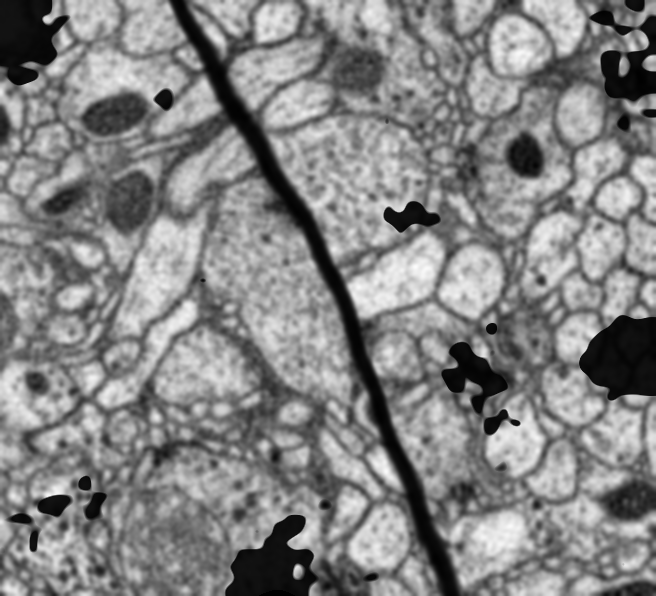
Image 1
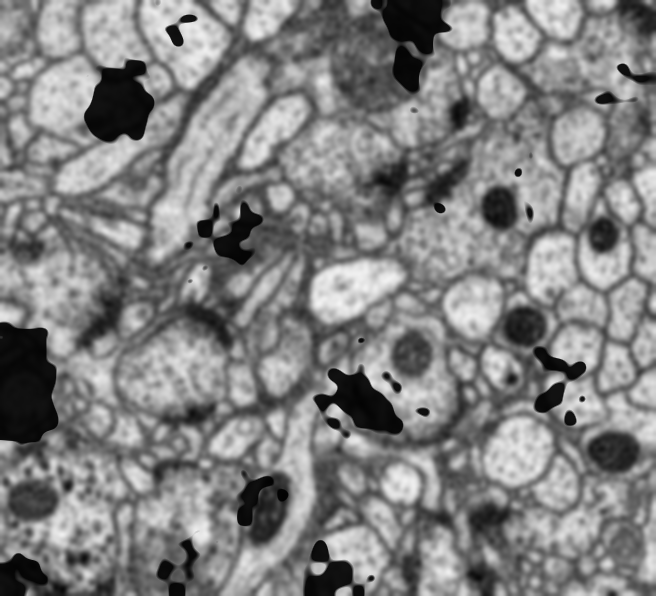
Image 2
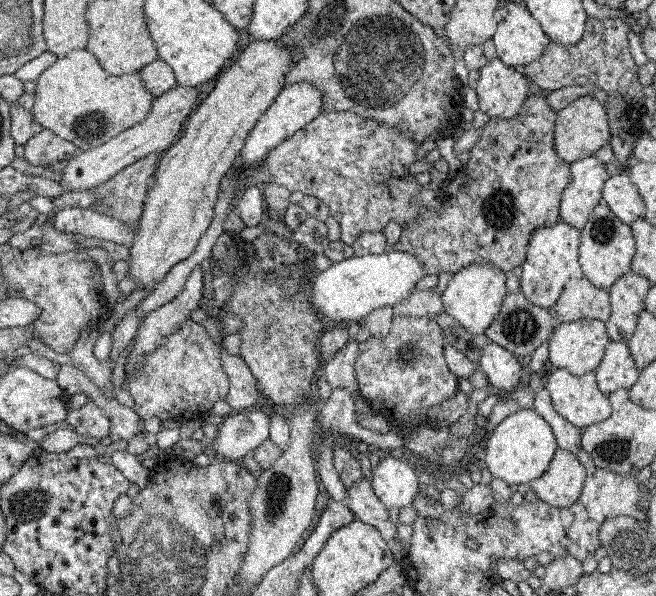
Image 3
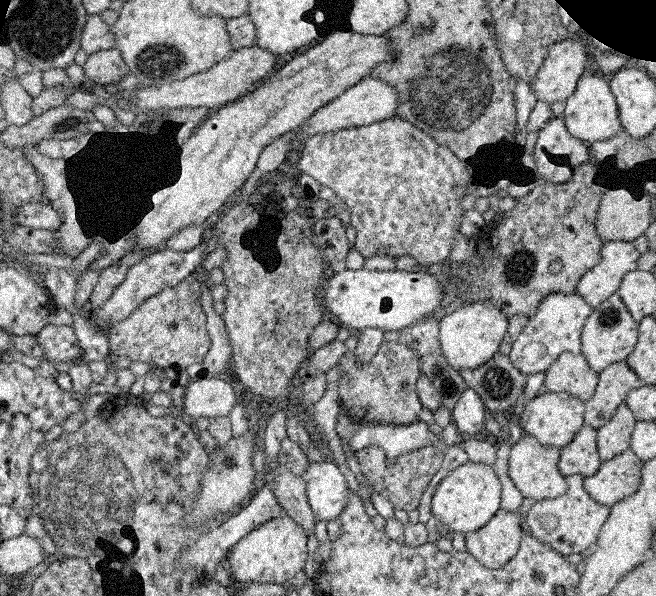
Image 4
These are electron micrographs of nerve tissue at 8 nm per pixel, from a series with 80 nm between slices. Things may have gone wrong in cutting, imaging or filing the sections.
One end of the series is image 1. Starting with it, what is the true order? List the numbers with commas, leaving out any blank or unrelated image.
1, 4, 3, 2

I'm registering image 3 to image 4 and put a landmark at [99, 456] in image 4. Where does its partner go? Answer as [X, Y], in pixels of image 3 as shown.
[160, 520]

